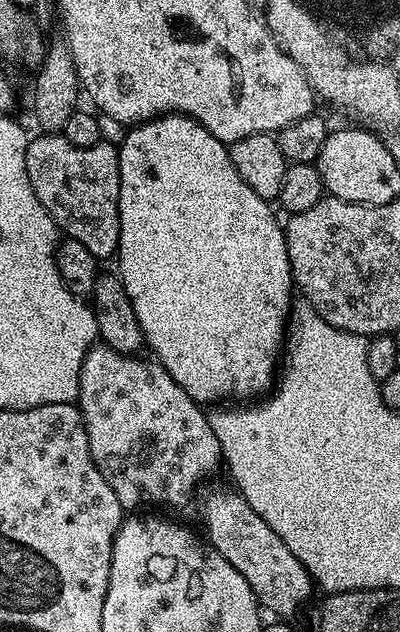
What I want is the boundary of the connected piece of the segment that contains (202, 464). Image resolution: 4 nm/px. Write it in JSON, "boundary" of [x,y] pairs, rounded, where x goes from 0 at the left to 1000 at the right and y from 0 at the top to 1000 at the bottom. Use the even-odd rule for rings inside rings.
{"boundary":[[[263,546],[230,547],[200,579],[200,630],[195,642],[210,661],[210,677],[215,679],[215,691],[225,698],[225,717],[235,723],[235,736],[245,736],[255,755],[265,755],[275,774],[285,774],[285,786],[295,786],[303,802],[313,805],[328,805],[328,802],[340,802],[330,805],[460,802],[478,793],[480,782],[490,777],[490,769],[508,758],[525,756],[540,744],[553,744],[550,699],[545,691],[535,691],[535,679],[525,672],[513,646],[503,639],[488,638],[475,628],[475,622],[465,622],[465,616],[455,616],[455,609],[445,609],[445,603],[435,603],[435,597],[425,597],[425,590],[415,590],[408,581],[373,574],[358,574],[350,565],[308,562],[300,555],[285,554],[283,549]]]}

